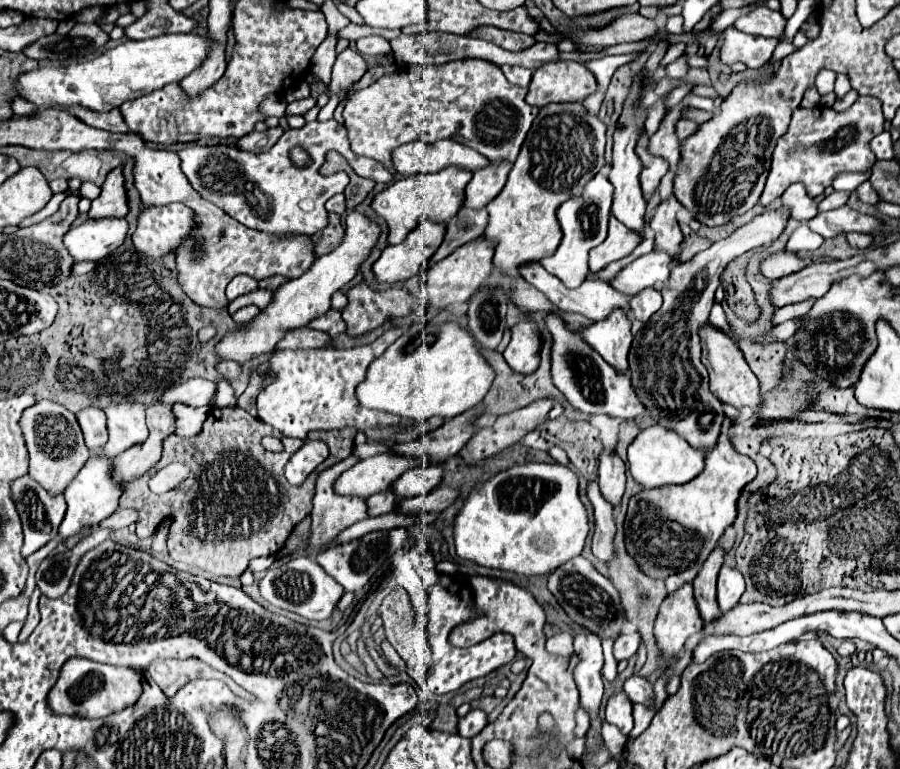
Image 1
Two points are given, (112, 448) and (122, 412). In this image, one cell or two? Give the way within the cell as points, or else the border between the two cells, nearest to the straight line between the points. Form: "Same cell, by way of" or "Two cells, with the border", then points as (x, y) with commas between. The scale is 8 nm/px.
Same cell, by way of (114, 429)

